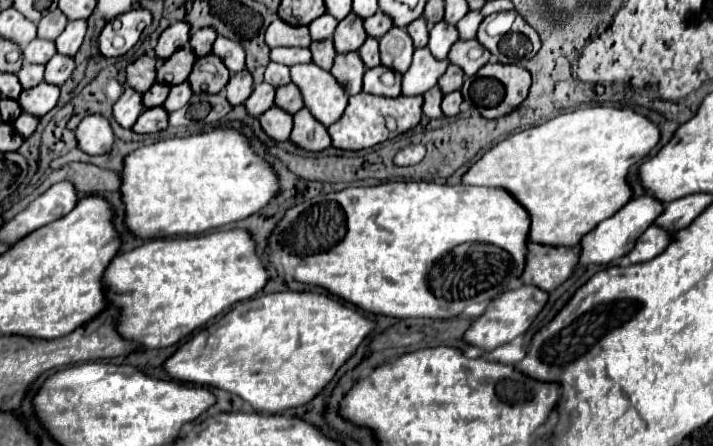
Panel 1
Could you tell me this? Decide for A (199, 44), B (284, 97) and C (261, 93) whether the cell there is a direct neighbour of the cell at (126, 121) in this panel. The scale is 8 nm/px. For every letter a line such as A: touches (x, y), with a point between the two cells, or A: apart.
A: apart
B: apart
C: apart

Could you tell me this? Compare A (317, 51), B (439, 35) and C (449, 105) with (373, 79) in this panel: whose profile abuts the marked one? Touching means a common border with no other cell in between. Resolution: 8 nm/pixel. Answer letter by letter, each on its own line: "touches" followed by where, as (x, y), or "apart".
A: apart
B: apart
C: apart

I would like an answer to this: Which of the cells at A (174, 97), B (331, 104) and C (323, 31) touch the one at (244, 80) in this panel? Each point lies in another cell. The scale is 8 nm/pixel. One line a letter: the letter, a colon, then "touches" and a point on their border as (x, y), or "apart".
A: apart
B: apart
C: apart

